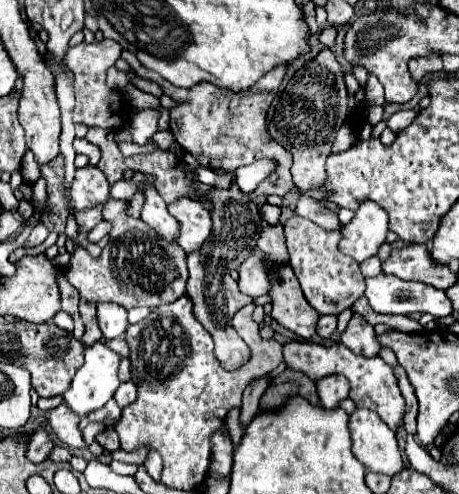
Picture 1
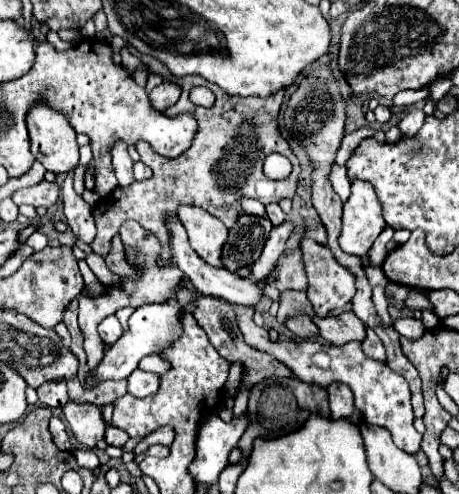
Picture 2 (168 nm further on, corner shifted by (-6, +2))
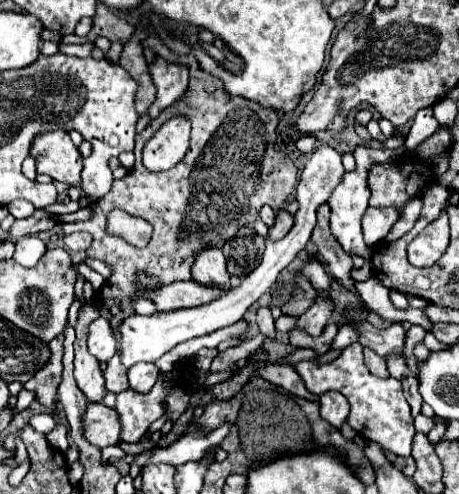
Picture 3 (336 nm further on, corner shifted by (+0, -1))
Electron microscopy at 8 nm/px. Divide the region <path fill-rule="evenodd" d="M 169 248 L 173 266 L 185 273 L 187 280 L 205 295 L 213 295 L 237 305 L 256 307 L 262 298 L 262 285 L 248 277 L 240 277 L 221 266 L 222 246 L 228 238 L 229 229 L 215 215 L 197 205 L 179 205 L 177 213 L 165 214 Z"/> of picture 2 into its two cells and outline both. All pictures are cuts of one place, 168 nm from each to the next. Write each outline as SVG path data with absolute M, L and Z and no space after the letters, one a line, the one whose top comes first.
M179 205L177 214L194 252L213 267L221 267L222 246L229 229L215 215L197 205Z
M167 212L165 214L165 226L168 230L169 248L173 266L177 267L177 269L181 269L181 271L185 273L187 280L197 289L197 292L205 295L213 295L237 305L254 308L258 305L263 296L261 284L256 284L254 280L248 277L240 277L237 272L228 271L222 266L213 267L206 263L202 257L194 252L192 246L190 246L186 229L184 225L182 225L182 221L178 218L177 213Z

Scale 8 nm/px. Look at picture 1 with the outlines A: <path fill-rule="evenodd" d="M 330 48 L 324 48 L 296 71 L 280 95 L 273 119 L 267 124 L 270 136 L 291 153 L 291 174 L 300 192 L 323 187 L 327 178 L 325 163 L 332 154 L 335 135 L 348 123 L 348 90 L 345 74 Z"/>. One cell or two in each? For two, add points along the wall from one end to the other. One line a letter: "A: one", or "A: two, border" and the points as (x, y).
A: one

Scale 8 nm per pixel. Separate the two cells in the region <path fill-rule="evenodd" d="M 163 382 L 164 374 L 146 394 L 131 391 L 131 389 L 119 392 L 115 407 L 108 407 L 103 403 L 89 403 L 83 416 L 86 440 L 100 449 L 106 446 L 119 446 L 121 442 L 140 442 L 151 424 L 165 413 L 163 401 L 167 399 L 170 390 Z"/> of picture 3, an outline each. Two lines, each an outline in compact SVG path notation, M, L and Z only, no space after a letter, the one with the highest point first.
M164 374L146 394L131 389L119 392L115 410L119 414L122 425L123 442L140 442L151 424L165 413L163 401L167 399L170 390L163 382Z
M89 403L83 416L84 437L100 449L119 446L122 441L122 425L115 407L103 403Z

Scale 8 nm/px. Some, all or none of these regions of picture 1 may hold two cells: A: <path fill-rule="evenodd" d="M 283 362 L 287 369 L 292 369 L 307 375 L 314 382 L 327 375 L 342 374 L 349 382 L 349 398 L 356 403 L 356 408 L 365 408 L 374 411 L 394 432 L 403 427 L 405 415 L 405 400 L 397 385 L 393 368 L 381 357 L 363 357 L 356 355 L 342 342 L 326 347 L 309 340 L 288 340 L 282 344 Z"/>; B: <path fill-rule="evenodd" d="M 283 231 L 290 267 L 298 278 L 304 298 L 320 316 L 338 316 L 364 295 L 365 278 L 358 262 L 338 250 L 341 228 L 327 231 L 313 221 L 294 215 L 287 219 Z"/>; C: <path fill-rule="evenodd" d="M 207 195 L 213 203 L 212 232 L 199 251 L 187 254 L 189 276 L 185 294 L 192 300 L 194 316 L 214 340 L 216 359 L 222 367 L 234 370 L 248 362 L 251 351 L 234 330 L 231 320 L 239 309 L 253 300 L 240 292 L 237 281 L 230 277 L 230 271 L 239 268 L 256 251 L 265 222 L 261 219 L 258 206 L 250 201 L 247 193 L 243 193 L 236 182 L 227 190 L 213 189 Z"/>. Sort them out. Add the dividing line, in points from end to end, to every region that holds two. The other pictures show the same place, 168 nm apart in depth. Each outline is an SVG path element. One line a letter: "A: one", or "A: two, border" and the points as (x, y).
A: one
B: one
C: one

